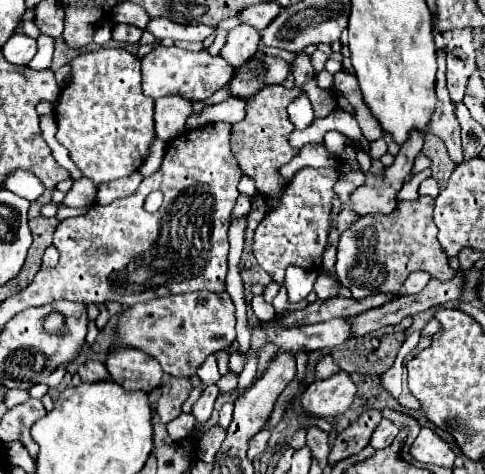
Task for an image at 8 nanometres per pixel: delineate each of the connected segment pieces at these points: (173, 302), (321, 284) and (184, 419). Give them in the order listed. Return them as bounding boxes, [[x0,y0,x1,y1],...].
[[116,292,236,376],[314,276,338,300],[167,413,197,442]]

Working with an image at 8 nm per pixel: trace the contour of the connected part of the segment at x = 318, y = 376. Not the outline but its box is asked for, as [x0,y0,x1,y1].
[314,356,340,380]

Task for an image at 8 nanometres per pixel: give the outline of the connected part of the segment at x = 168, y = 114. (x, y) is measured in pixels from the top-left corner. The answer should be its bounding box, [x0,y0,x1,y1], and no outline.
[154,96,192,142]

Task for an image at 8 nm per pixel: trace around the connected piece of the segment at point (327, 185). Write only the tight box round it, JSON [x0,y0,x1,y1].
[254,162,350,282]

